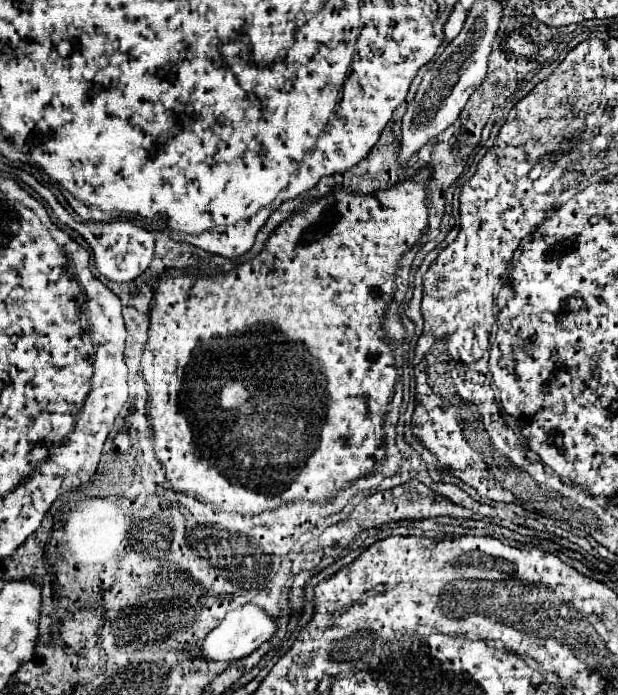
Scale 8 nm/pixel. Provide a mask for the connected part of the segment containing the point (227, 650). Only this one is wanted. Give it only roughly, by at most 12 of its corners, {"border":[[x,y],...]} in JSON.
{"border":[[248,602],[206,636],[202,658],[240,660],[278,630]]}

